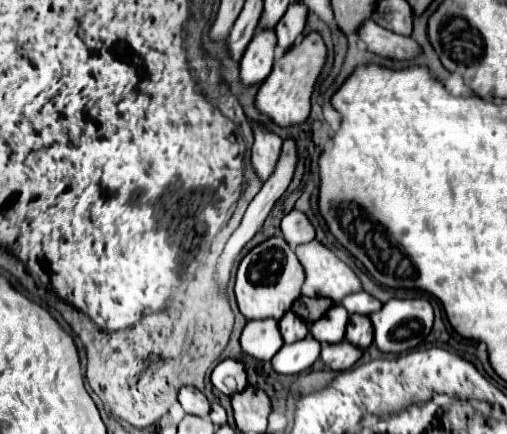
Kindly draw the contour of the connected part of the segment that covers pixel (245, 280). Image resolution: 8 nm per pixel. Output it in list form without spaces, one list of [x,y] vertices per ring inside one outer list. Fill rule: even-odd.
[[[269,238],[263,244],[255,246],[239,264],[237,268],[237,282],[235,282],[235,296],[239,304],[239,312],[247,320],[265,320],[275,318],[279,320],[291,304],[301,296],[299,288],[303,284],[303,266],[299,264],[295,252],[283,238]]]

